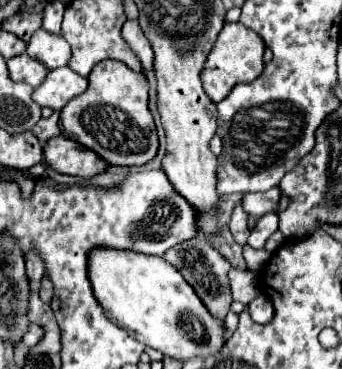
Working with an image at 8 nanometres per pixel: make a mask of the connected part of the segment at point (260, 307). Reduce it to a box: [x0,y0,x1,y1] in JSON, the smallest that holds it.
[248,293,272,323]

